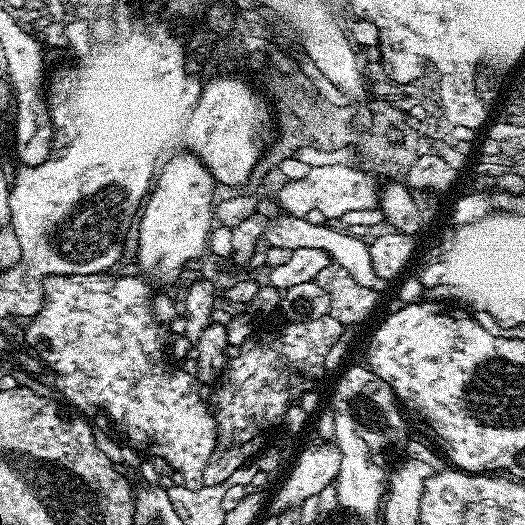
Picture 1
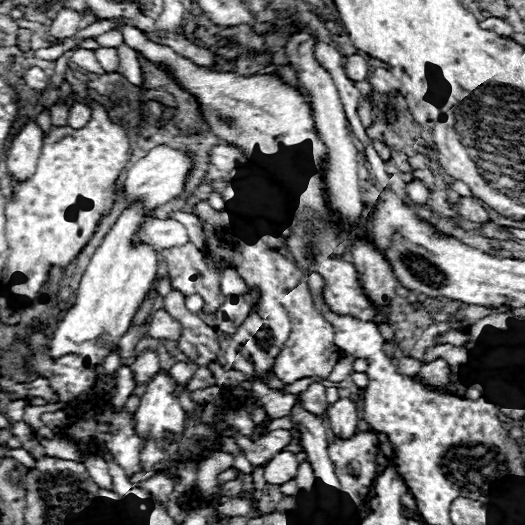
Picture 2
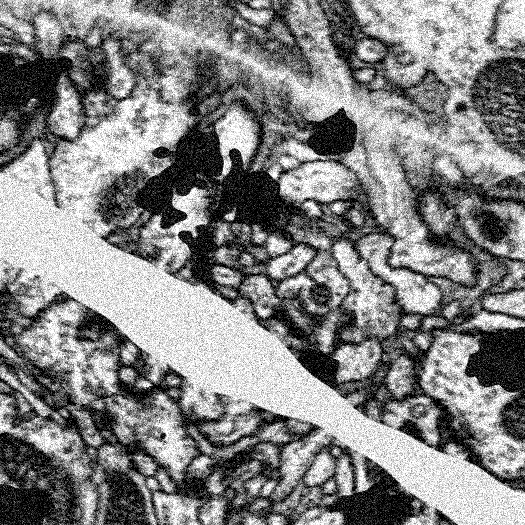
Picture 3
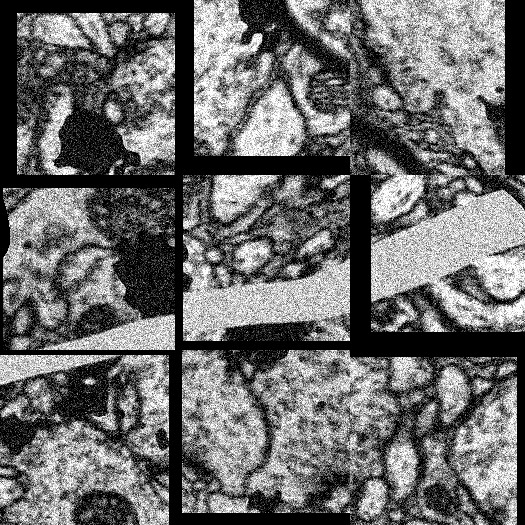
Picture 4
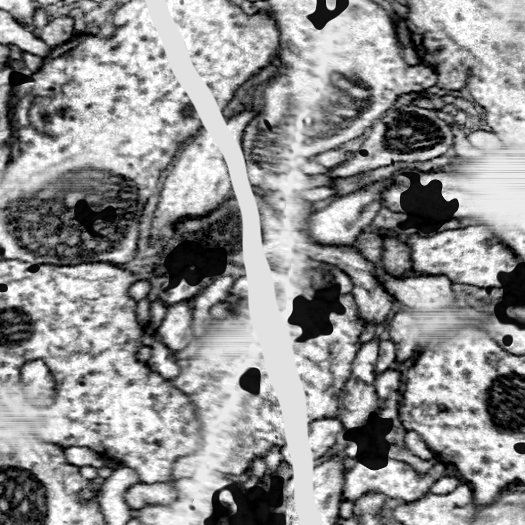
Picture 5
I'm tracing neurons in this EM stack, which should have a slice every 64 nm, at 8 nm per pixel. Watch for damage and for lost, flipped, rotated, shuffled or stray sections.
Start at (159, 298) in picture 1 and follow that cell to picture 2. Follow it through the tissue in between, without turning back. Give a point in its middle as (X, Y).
(111, 365)

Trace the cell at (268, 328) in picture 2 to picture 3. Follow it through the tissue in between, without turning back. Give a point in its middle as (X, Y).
(329, 285)

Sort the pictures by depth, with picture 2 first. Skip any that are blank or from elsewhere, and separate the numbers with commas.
2, 3, 1, 4, 5

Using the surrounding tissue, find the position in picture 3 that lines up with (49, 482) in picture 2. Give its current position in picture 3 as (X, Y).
(103, 465)

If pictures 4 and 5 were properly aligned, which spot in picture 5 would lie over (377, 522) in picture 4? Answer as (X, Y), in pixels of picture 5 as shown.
(324, 463)

